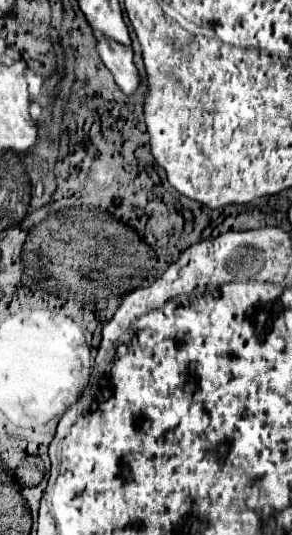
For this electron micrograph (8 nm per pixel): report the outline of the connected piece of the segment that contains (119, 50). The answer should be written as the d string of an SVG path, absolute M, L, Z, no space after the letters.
M101 37L97 51L103 63L113 71L117 85L125 95L133 95L141 85L141 75L133 63L133 51L113 39Z

